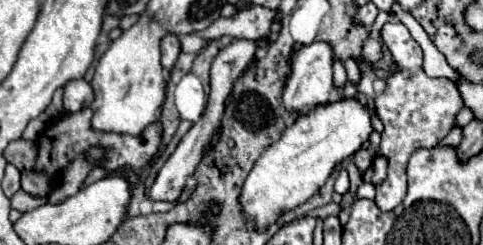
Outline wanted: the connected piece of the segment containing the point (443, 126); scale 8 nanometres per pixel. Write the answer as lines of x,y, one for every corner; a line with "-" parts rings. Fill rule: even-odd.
387,22
381,30
383,44
393,56
395,70
385,78
385,92
375,98
377,114
385,126
375,156
387,158
387,178
375,184
375,204
389,212
397,208
407,194
407,162
419,148
433,148
455,124
455,114
463,108
457,86
449,78
431,78
423,72
423,52
401,22

